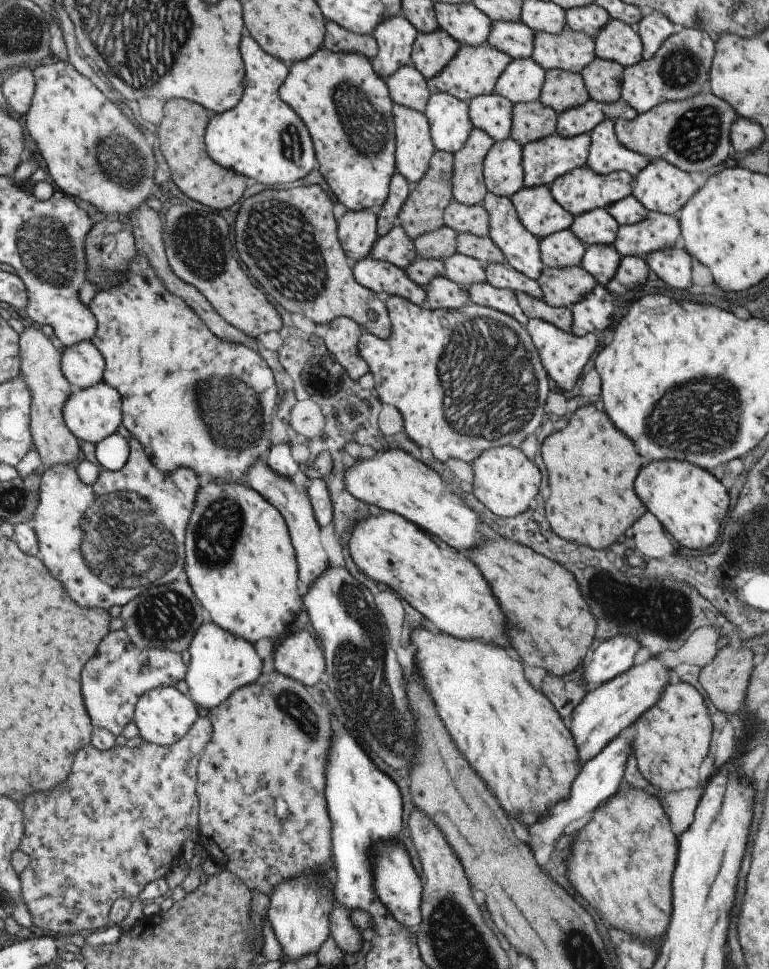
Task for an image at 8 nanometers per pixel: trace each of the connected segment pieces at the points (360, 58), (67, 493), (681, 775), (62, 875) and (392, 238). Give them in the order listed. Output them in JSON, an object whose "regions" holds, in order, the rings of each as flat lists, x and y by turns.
{"regions":[[[323,46,312,56,290,65,288,76,279,88,280,98,304,118,315,148,320,172,328,186,348,210,378,210,389,195,395,165,395,122,393,100,388,85,371,65,371,59,355,52,332,52]],[[131,436,128,441,128,462,117,471,109,471,105,468,100,468,95,484,90,485,82,482,78,477,77,464,73,463,56,464,53,467,45,468,45,472,39,484,39,499,31,524,39,544,39,554,42,556,42,562,46,564,46,568,50,570,50,574,52,574,54,578,58,578,60,582,64,582,64,586,66,586,68,594,72,596,72,600,76,600,76,602,78,602,80,606,84,606,84,608,92,608,92,606,94,606,94,608,108,610,115,604,124,606,135,596,140,596,140,594,150,590,150,588,176,581,176,577,182,572,185,563,185,534,201,483,199,474,194,473,193,470,187,469,186,467,176,469,173,473,164,474,157,466,154,466,154,463,148,458,146,451,143,449,141,442,135,436]],[[689,683,668,684,662,698,650,707,636,723,633,753,637,766,649,784,666,792,694,790,700,784,699,770,708,756,712,740,712,722,706,712,702,694]],[[201,713,198,720,194,722,188,734,181,738,178,742,170,746,163,747,154,743,144,741,141,746,131,748,130,746,113,746,109,750,99,750,91,743,88,746,80,748,72,766,72,774,70,778,66,778,62,782,62,786,50,789,49,792,34,793,32,796,26,796,22,800,21,806,24,814,24,838,20,843,19,849,24,851,30,857,30,865,26,867,19,879,21,880,22,900,27,909,33,916,33,924,41,928,41,930,50,930,50,932,58,932,64,934,66,932,78,932,83,934,99,931,109,922,109,914,114,902,118,898,129,898,135,900,145,886,148,886,152,880,158,880,165,877,172,862,176,858,182,858,184,842,191,838,192,829,199,826,199,802,197,797,197,766,200,762,204,746,208,744,213,728,210,719,205,713]],[[400,224,392,227,388,234,376,239,369,256,379,261,395,264,403,269,418,257,413,240]]]}

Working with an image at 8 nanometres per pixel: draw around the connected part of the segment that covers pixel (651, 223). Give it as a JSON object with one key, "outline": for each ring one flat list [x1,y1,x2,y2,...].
{"outline":[[648,211,643,221,633,225,619,225,613,245,622,257,645,257,649,252,678,245,680,236,677,216]]}

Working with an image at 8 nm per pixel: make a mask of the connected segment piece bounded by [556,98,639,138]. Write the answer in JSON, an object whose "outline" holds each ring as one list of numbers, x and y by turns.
{"outline":[[622,98,612,103,588,99,584,104,558,114,556,132,563,137,570,138,591,130,603,120,626,119,631,121,639,112,627,104]]}

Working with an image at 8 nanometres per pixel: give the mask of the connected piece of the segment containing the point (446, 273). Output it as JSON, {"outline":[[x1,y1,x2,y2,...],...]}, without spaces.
{"outline":[[456,252,442,262,444,263,443,276,463,287,468,288,471,284,487,280,484,264,474,257]]}

